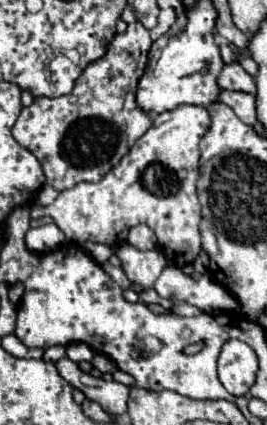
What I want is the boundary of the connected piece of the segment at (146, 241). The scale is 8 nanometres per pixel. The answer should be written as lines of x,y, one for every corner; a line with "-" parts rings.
136,225
128,233
128,243
134,245
136,249
154,249
156,237
154,237
154,231
148,225

